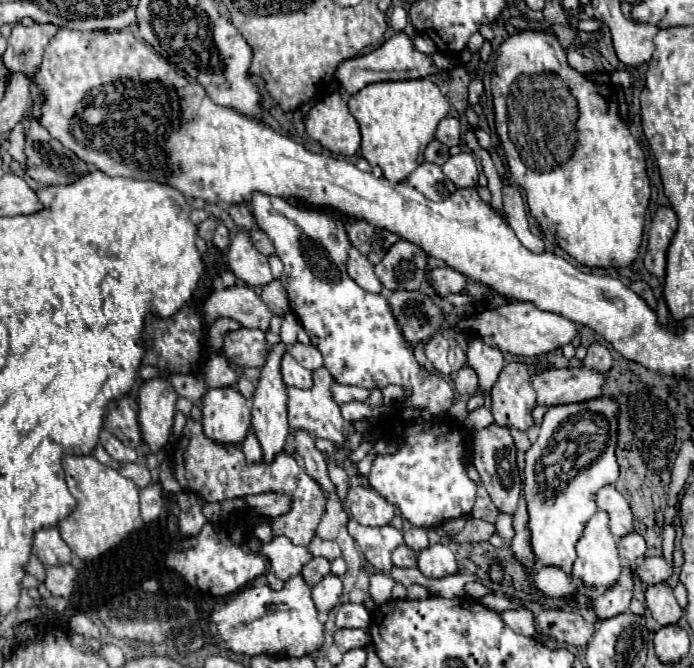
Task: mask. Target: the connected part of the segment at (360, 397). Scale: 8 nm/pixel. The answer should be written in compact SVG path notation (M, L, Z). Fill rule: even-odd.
M337 381L331 383L331 397L337 405L351 403L351 401L365 401L369 395L367 389L363 387L353 387L353 385L341 385Z

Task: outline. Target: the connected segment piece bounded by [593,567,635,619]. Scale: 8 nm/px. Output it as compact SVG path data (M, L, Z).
M623 567L619 581L593 599L593 611L595 611L597 619L609 619L613 615L629 611L629 601L633 597L633 589L635 589L633 569Z

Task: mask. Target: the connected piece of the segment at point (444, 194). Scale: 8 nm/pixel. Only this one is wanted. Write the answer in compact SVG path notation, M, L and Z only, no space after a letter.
M421 163L407 177L407 183L417 191L421 191L431 201L443 201L455 191L455 185L447 181L447 177L443 177L441 167L435 163Z

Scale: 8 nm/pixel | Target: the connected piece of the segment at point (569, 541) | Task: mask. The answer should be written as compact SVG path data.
M595 397L581 403L553 405L543 417L539 437L529 447L525 465L531 545L543 565L559 565L571 573L575 543L583 535L587 519L597 513L595 493L619 479L615 459L617 415L619 401L615 397Z

